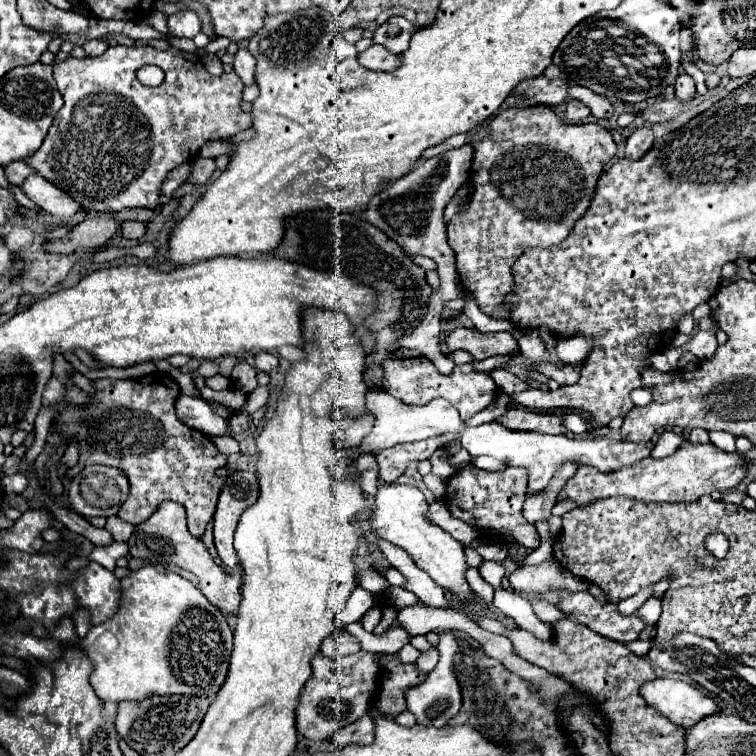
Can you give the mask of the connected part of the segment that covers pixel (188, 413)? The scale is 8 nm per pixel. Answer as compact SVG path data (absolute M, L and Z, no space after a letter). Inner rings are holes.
M180 396L176 400L176 414L184 424L196 430L209 430L211 437L219 437L226 434L228 430L228 420L216 414L210 406L210 402L202 398L190 398L190 396Z

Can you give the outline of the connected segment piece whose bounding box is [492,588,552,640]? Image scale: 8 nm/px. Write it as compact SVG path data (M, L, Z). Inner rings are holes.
M496 588L494 592L494 602L492 602L498 610L502 610L506 616L514 618L514 622L532 632L536 638L540 640L550 640L552 638L552 626L538 620L530 602L520 596L518 592L512 592L512 590L504 590L504 588Z

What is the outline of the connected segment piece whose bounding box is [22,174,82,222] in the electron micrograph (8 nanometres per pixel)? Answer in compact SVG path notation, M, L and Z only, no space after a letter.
M40 174L28 176L24 186L22 186L22 190L44 212L56 216L62 222L68 222L78 210L82 210L80 204L76 204L70 194L66 194L58 186L50 184L48 180L44 180Z

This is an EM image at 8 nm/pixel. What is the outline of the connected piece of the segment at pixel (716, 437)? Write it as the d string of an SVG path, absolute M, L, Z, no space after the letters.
M711 431L709 433L711 442L718 448L727 452L734 452L736 437L730 433L722 431Z

